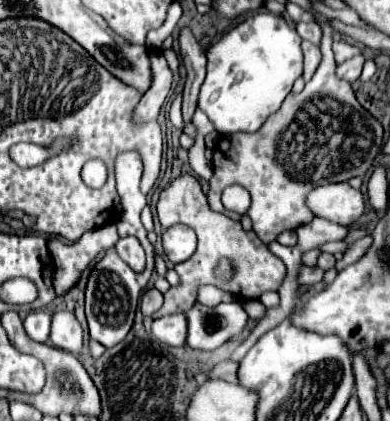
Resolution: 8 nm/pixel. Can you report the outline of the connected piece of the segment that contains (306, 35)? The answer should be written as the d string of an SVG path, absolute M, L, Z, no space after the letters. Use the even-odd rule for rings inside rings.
M300 21L298 25L296 25L296 31L298 31L298 35L302 37L302 39L308 39L308 41L312 41L312 43L320 43L320 37L322 37L322 31L320 31L320 25L318 23L314 23L314 21L310 21L310 23L304 23L304 21Z

